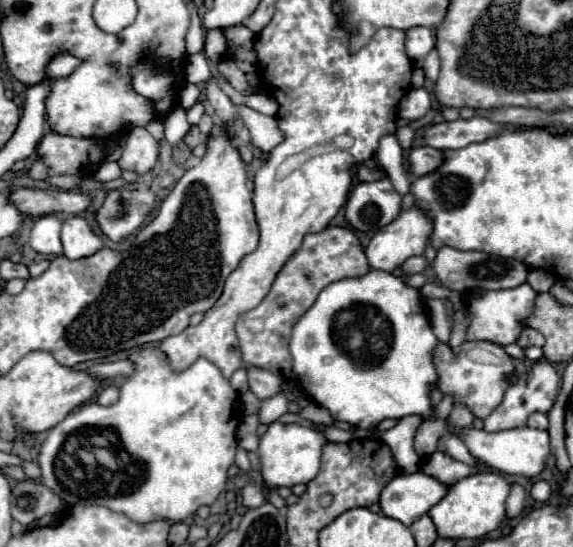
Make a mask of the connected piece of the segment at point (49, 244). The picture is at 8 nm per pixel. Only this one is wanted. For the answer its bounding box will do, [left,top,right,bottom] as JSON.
[29,213,63,255]

